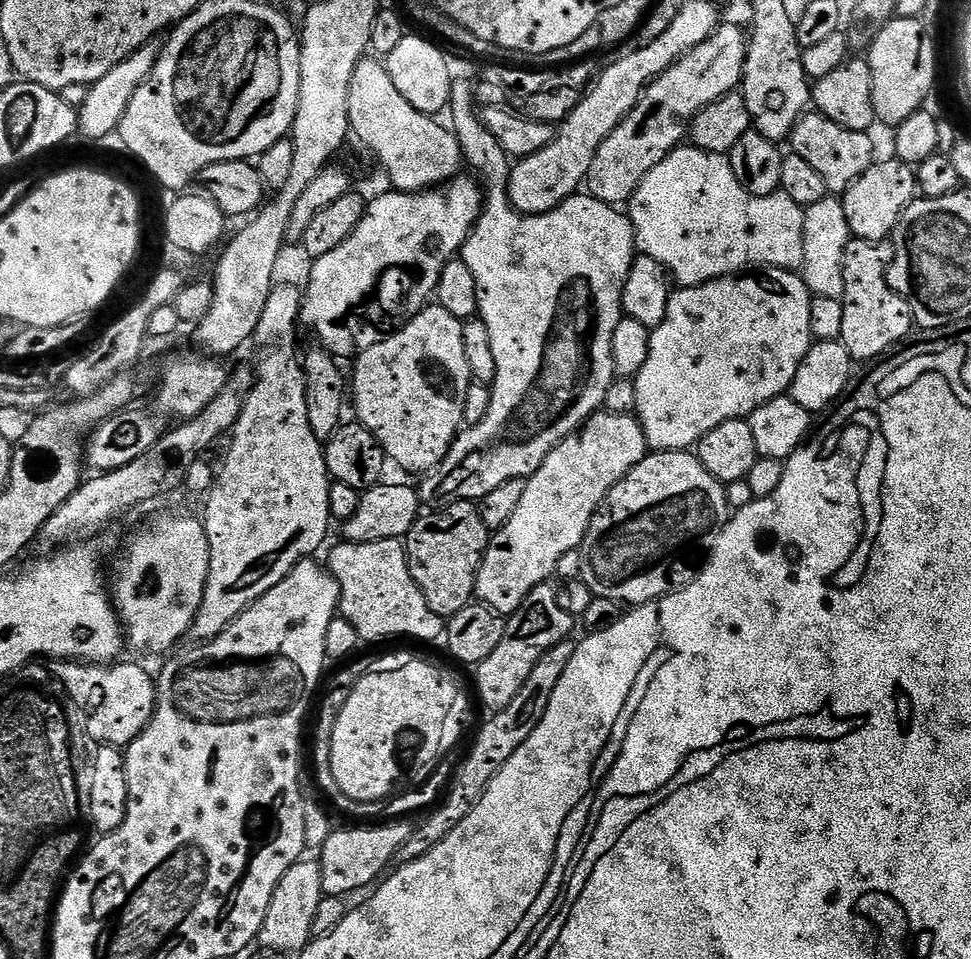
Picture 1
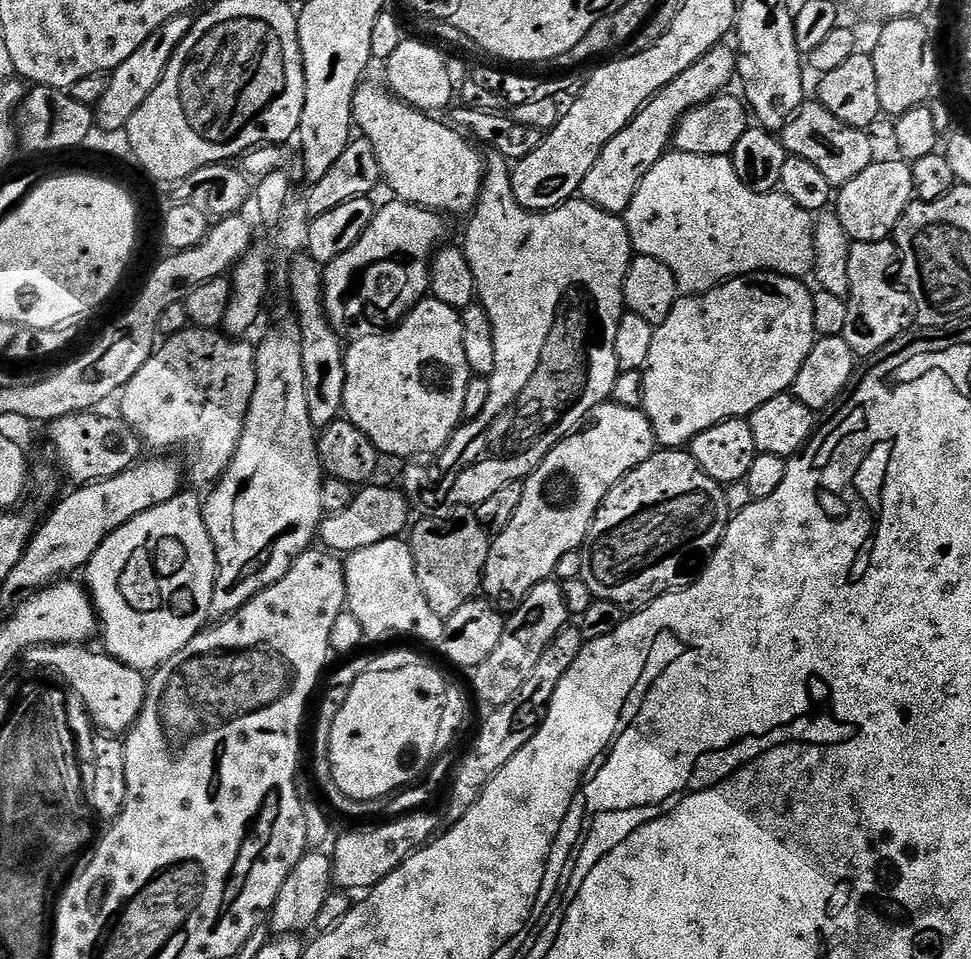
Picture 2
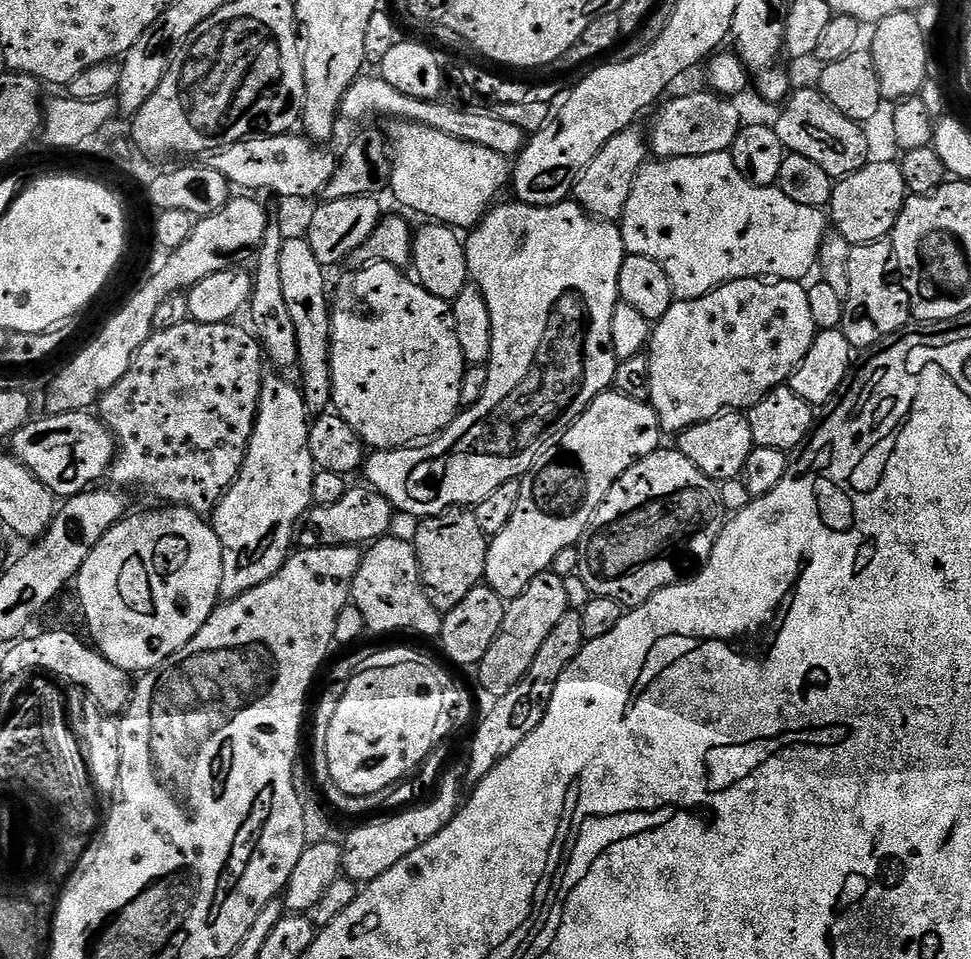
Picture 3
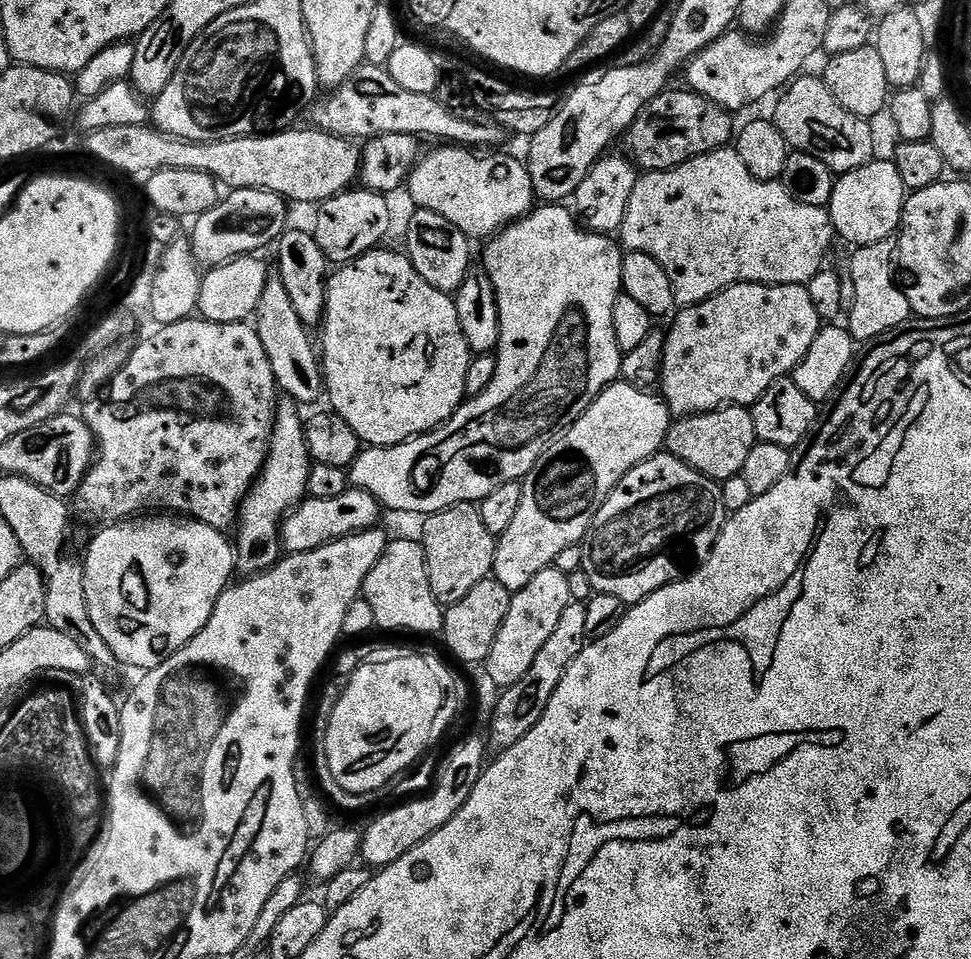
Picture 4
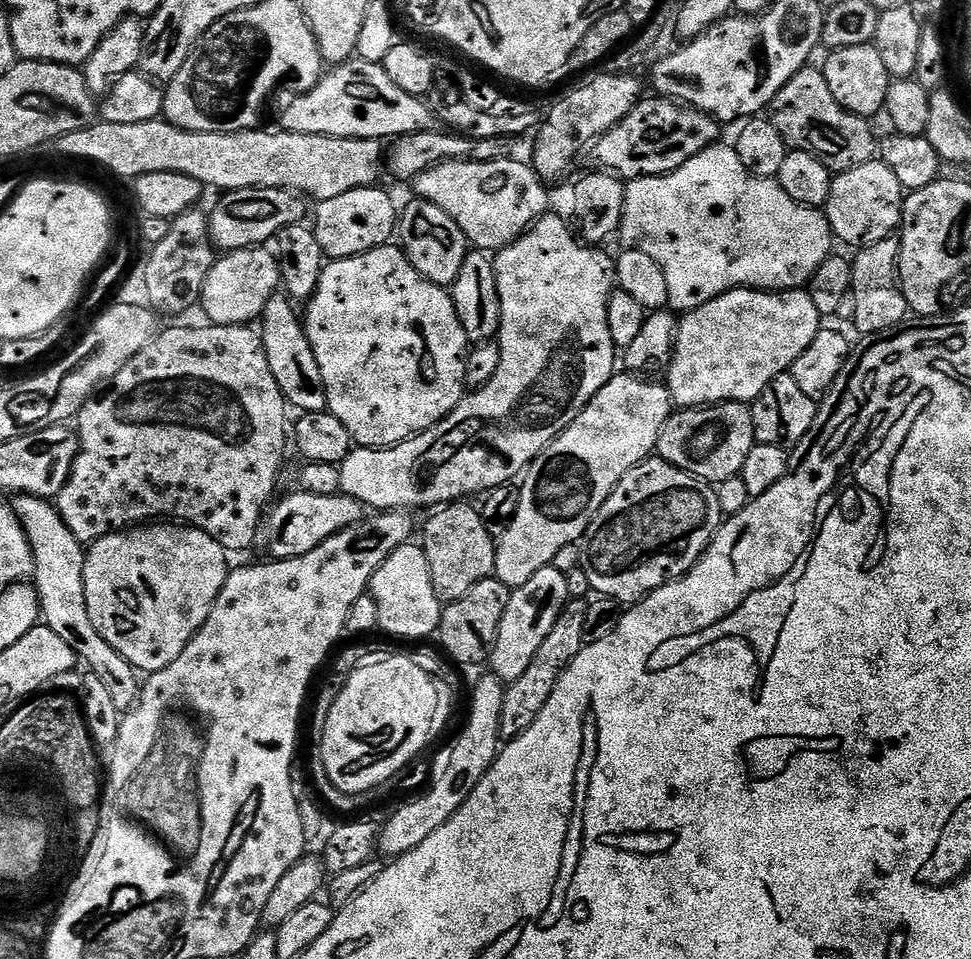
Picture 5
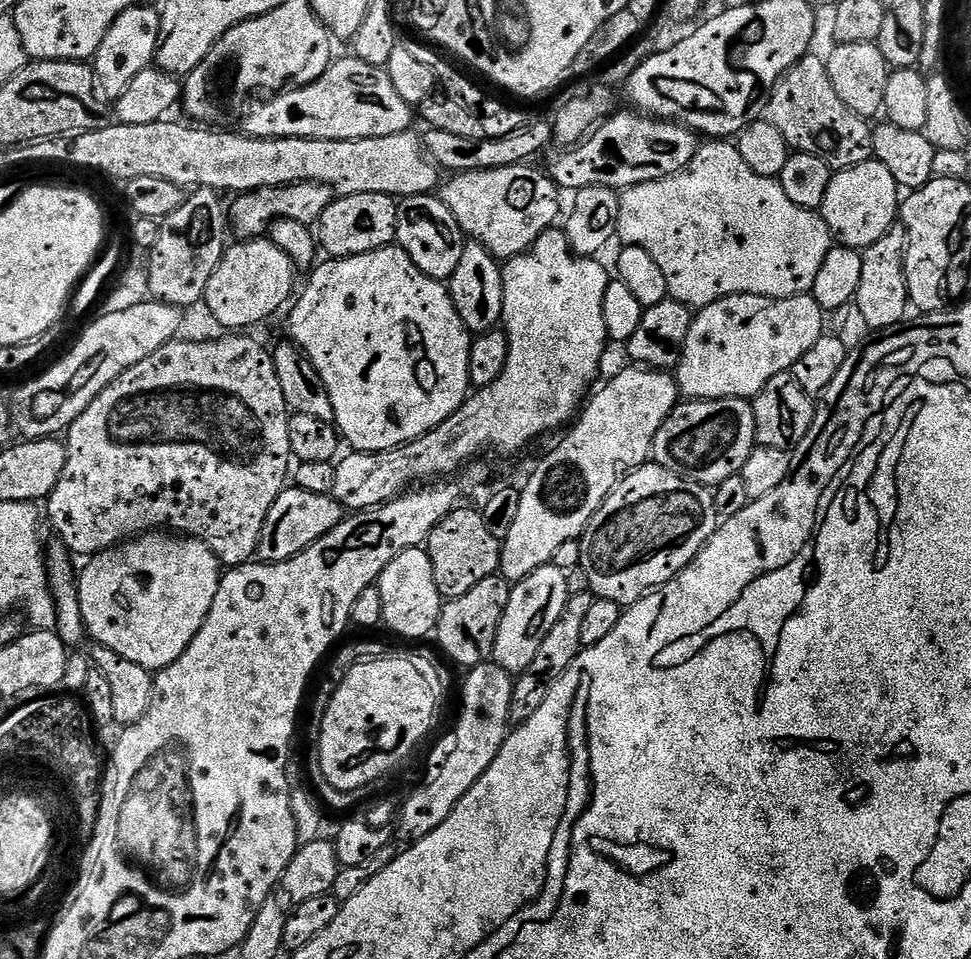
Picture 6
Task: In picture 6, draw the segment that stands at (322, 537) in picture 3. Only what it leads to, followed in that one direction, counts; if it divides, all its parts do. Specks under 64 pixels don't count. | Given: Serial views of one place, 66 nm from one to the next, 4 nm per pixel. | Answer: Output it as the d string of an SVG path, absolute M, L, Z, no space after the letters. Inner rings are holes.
M295 486L285 487L284 493L270 506L270 514L266 514L266 522L262 522L260 535L259 559L265 564L286 562L302 550L306 550L314 542L318 542L330 530L337 528L346 519L346 510L331 496L310 494L310 490L302 490Z

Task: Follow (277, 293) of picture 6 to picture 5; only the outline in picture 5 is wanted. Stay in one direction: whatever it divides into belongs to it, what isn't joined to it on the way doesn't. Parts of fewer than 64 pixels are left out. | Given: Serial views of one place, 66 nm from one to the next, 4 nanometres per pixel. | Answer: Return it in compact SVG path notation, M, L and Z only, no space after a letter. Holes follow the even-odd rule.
M267 247L243 248L221 255L206 274L200 304L212 324L246 324L259 321L266 302L281 287L280 261Z

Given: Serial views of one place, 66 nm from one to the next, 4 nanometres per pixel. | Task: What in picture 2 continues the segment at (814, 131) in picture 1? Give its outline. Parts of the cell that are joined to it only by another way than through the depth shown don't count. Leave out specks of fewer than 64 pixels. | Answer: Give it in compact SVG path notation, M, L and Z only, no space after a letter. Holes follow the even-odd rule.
M806 102L786 122L779 133L784 149L790 156L806 158L806 162L814 162L822 174L826 174L826 182L839 186L850 182L850 178L858 178L866 166L874 163L872 156L872 140L863 128L846 126L846 122L838 122L826 106L819 102Z

